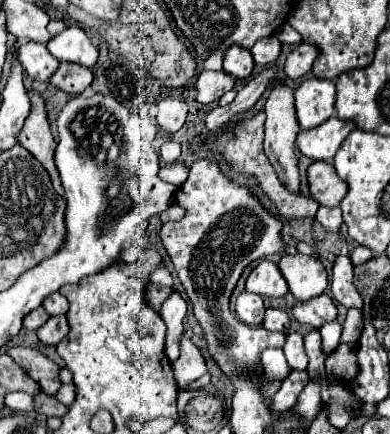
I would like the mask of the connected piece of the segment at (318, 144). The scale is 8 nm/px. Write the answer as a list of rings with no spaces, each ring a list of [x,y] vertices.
[[[330,117],[322,125],[300,131],[296,145],[302,151],[302,155],[314,159],[314,161],[326,161],[332,163],[336,151],[346,141],[346,137],[354,131],[352,121],[342,121],[340,117]]]

